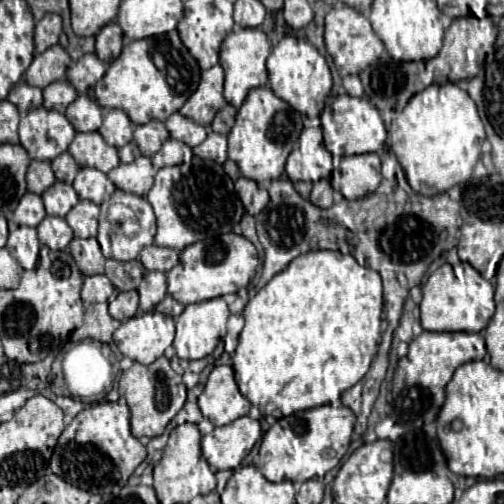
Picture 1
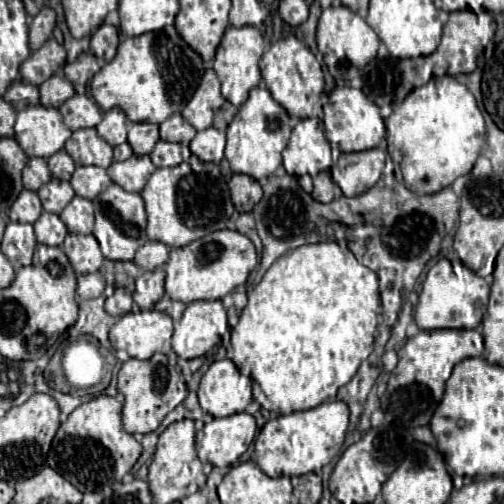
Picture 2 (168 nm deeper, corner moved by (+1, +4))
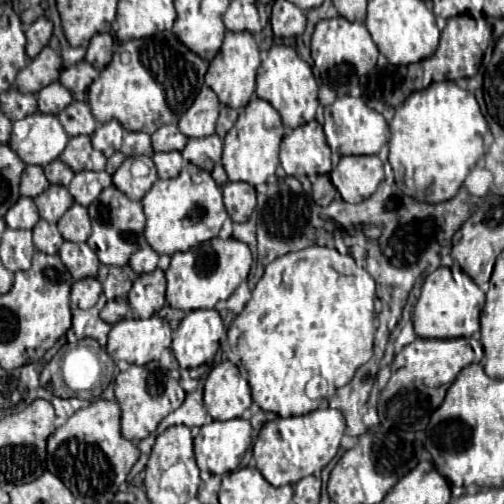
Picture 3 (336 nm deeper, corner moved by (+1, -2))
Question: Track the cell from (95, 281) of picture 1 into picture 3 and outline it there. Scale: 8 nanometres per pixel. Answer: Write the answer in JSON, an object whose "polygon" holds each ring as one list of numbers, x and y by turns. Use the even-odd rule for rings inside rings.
{"polygon":[[95,277,79,279,71,287,71,303,79,309,91,309,101,295,101,283]]}

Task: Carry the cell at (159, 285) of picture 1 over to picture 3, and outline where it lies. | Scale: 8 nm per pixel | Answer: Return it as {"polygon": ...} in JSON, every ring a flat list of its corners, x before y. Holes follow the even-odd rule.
{"polygon":[[155,269,153,273,139,275,129,291,129,307,133,317,153,317,165,305,165,273]]}

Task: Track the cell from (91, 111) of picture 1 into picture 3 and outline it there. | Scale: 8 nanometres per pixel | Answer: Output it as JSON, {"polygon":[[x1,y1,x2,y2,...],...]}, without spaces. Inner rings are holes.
{"polygon":[[73,101,59,115,59,121,69,137,75,135,91,135,97,129,97,121,85,101]]}

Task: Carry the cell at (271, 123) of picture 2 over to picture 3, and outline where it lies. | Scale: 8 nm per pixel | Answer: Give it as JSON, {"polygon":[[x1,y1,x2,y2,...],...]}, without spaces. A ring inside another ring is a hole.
{"polygon":[[253,97,249,105,239,111,239,119,223,141,223,167,229,181,245,181,249,185,267,183,279,165,279,145,283,141,283,135,285,129,279,113,271,107,269,101]]}

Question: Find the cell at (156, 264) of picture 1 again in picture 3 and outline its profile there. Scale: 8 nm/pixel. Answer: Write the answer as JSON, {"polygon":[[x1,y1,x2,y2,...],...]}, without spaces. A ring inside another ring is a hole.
{"polygon":[[145,247,145,249,139,249,137,253,131,255,131,269,141,275,141,273,151,273,157,269,157,261,159,261,159,255,151,249,151,247]]}

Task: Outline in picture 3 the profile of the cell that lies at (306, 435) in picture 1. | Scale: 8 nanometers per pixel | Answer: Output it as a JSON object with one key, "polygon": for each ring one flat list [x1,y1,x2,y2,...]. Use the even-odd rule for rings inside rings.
{"polygon":[[317,409,299,417,277,417,263,425,253,447,253,457,261,475,275,487,297,483,307,475,319,477,321,469,337,455,345,433,345,417,337,409]]}

